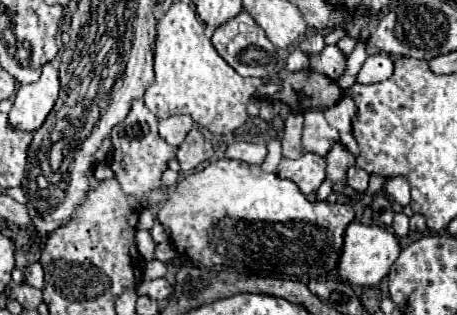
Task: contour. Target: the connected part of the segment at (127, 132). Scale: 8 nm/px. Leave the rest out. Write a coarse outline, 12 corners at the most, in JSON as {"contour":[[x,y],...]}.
{"contour":[[135,99],[111,131],[111,169],[123,193],[147,207],[171,147],[159,119]]}

